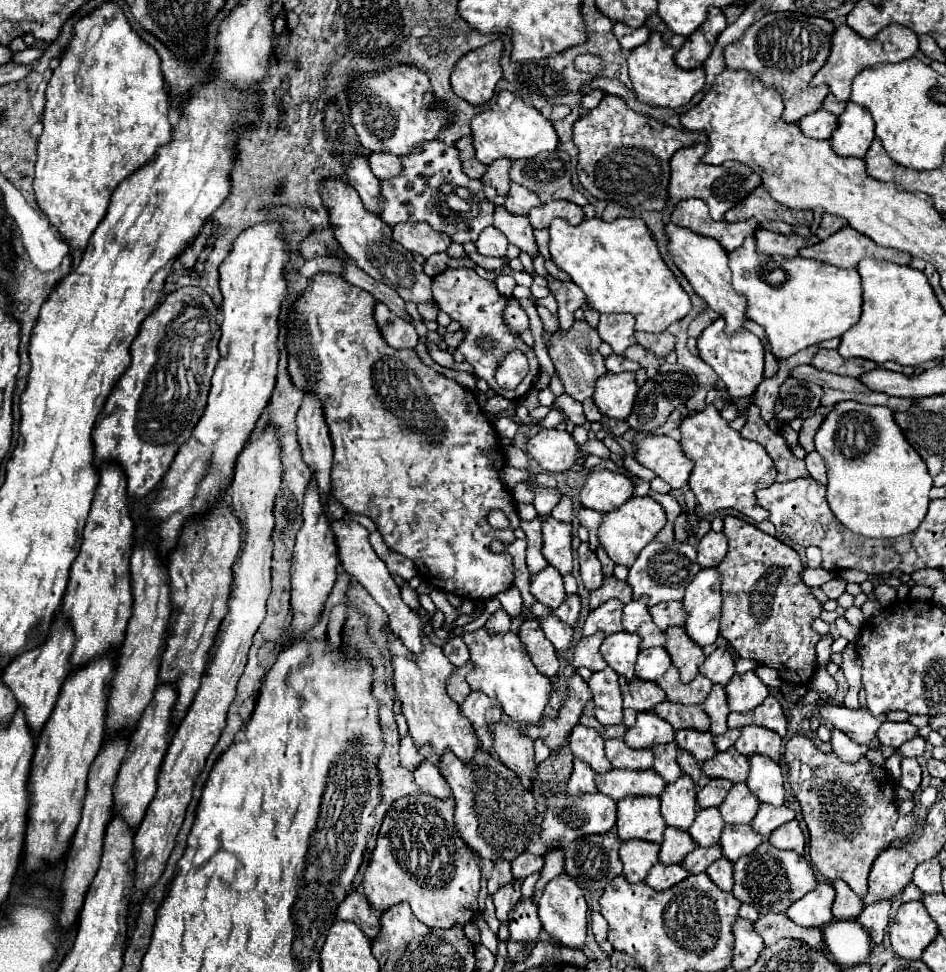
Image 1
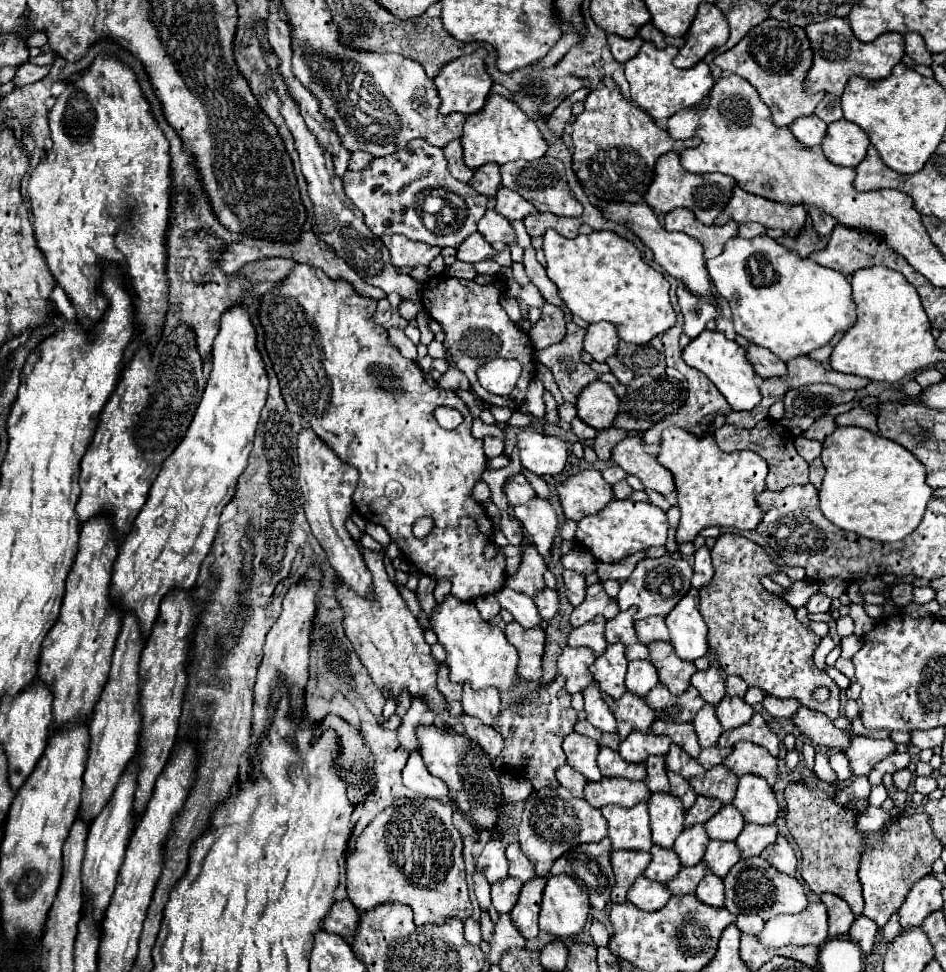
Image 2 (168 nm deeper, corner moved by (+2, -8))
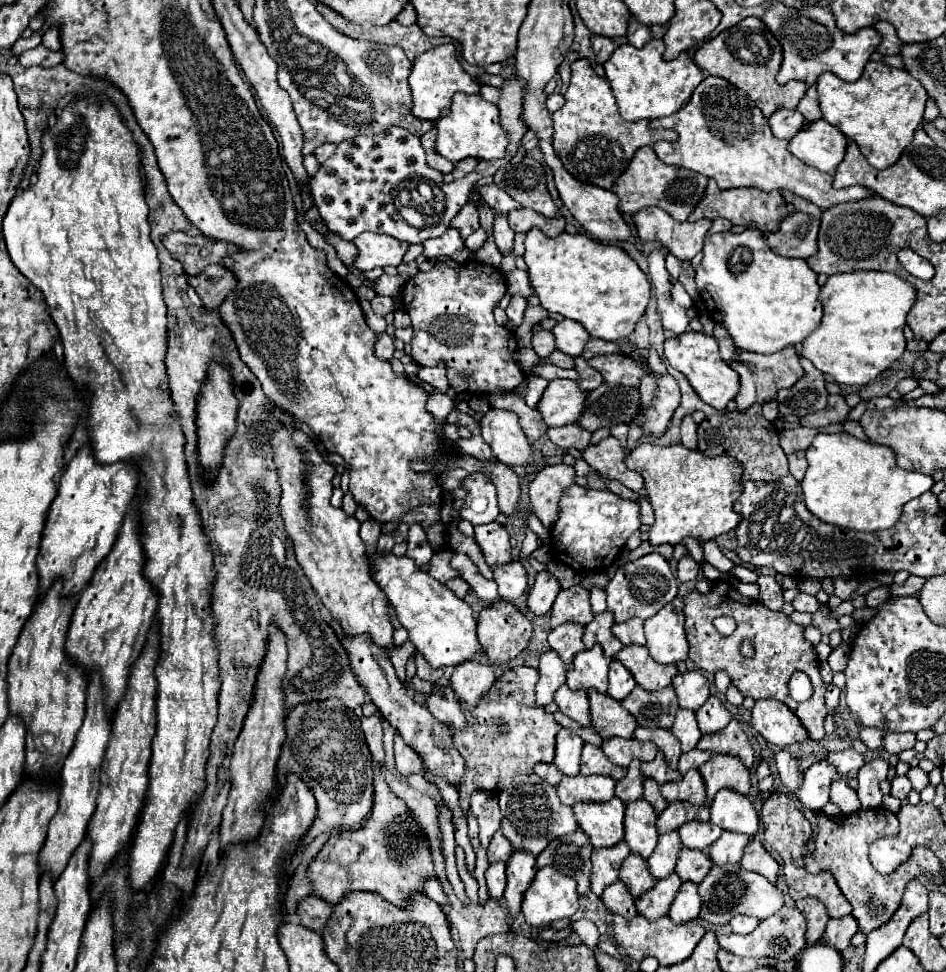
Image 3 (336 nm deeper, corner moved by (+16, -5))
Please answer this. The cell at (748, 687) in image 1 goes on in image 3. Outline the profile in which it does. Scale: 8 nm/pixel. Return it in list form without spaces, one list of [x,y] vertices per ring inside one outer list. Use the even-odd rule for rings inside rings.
[[[710,695],[710,699],[696,711],[696,719],[702,733],[716,733],[732,721],[732,713],[718,697]]]

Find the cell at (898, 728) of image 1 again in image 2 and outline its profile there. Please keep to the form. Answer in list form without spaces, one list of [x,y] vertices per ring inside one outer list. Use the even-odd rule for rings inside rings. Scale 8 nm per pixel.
[[[852,738],[850,746],[842,750],[850,762],[850,772],[852,776],[866,776],[876,762],[880,762],[884,756],[892,754],[896,744],[886,738],[886,740],[874,740],[874,738]]]

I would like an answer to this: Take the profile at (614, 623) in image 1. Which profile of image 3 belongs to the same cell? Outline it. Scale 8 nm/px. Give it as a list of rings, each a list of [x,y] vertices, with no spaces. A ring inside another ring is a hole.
[[[564,623],[564,625],[558,625],[556,629],[552,629],[552,633],[548,635],[548,643],[560,655],[560,659],[564,663],[572,663],[574,655],[584,651],[582,633],[584,633],[584,625]]]

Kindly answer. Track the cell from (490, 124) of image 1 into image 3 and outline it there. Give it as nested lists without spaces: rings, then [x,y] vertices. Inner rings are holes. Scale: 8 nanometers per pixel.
[[[456,93],[452,99],[450,113],[436,121],[436,129],[438,129],[436,149],[448,161],[458,163],[466,157],[476,157],[476,159],[502,159],[502,157],[506,157],[508,133],[504,131],[504,127],[500,123],[500,111],[496,105],[484,101],[480,95]]]

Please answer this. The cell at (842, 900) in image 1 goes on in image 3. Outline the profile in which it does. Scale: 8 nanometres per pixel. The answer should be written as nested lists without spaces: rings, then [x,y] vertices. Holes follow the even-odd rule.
[[[806,897],[806,899],[798,899],[796,907],[806,915],[808,919],[808,929],[806,929],[806,941],[808,943],[816,943],[822,939],[824,931],[826,931],[826,923],[830,921],[828,917],[828,909],[824,907],[824,903],[820,903],[814,897]]]

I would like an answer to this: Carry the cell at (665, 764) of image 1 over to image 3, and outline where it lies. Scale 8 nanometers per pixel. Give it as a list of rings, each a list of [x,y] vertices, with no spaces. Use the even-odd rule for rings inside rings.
[[[634,759],[628,765],[628,775],[616,783],[616,795],[628,803],[640,799],[642,791],[644,791],[644,775],[640,771],[640,759]]]

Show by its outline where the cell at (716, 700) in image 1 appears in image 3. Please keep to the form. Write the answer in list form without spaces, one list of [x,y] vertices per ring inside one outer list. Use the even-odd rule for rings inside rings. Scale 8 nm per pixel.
[[[678,709],[674,725],[672,725],[672,733],[678,737],[678,741],[682,745],[682,751],[694,749],[698,745],[700,737],[702,737],[702,731],[698,729],[694,711],[690,711],[690,709]]]

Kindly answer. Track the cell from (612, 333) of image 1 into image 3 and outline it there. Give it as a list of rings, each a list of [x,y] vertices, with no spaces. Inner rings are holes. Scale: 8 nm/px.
[[[568,319],[560,321],[560,323],[552,329],[552,333],[554,333],[554,337],[556,337],[556,347],[558,347],[562,353],[572,355],[572,357],[578,357],[578,355],[584,351],[588,339],[590,339],[588,331],[586,331],[580,323],[568,321]]]

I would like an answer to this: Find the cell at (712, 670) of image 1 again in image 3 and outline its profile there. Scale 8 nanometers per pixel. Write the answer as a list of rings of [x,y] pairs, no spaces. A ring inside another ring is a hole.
[[[700,671],[678,673],[672,679],[672,687],[678,695],[678,703],[684,709],[696,711],[710,697],[710,683]]]

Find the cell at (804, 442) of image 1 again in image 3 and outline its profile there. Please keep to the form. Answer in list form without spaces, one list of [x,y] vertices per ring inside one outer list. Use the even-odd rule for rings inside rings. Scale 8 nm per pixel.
[[[830,395],[826,409],[802,417],[802,419],[800,419],[800,425],[804,425],[804,427],[814,427],[814,429],[818,429],[818,427],[828,427],[828,425],[834,425],[834,423],[844,421],[844,419],[848,417],[848,413],[850,413],[850,407],[846,405],[844,397],[842,397],[842,395]]]

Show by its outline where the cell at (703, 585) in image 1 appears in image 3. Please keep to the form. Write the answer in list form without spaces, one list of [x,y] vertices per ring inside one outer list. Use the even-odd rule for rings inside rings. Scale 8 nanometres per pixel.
[[[676,597],[652,619],[644,621],[646,647],[658,663],[678,663],[688,659],[688,639],[684,633],[682,599]]]

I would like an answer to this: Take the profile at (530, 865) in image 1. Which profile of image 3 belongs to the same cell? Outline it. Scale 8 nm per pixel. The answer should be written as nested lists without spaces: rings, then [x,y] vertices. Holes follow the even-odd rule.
[[[496,831],[496,835],[492,837],[490,845],[488,845],[488,861],[490,863],[508,863],[512,855],[512,845],[508,843],[508,839],[504,839],[504,835],[500,835],[500,831]]]

